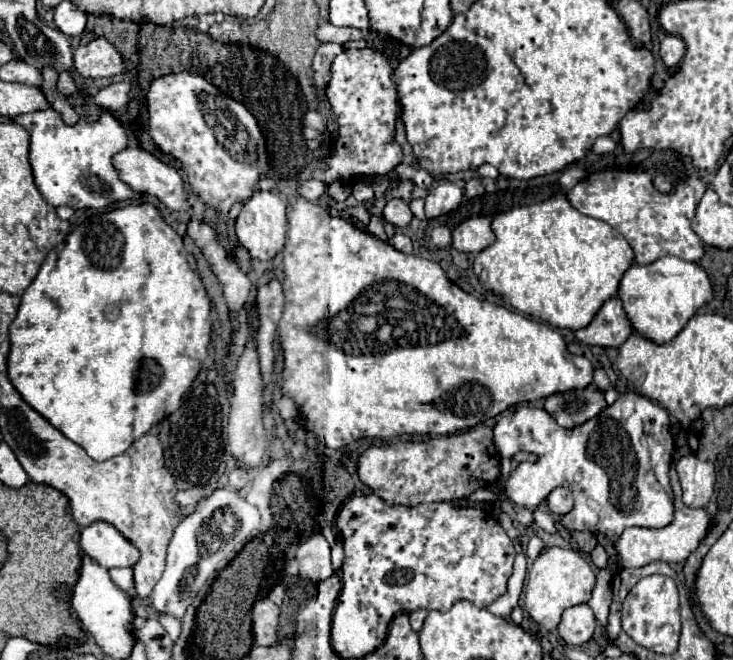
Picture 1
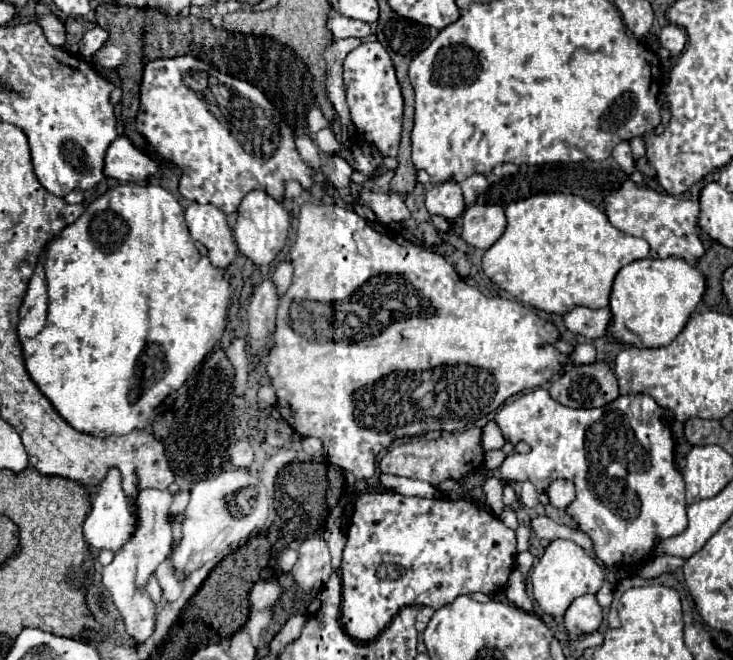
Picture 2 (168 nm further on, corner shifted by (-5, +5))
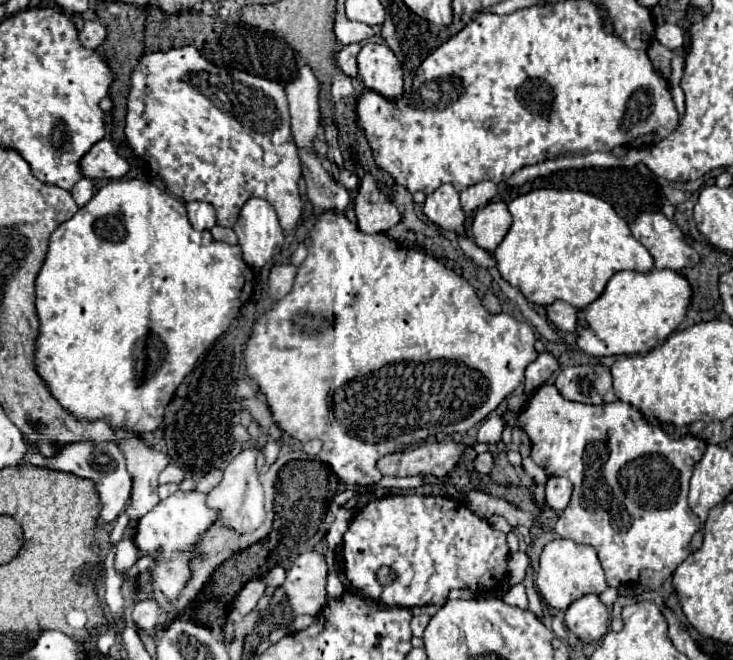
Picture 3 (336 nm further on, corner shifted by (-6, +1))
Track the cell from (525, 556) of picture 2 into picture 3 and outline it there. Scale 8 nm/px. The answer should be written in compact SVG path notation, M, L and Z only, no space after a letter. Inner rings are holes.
M523 584L511 586L511 590L503 596L503 600L505 600L509 606L519 606L519 608L527 610L527 594L525 594L525 586L523 586Z

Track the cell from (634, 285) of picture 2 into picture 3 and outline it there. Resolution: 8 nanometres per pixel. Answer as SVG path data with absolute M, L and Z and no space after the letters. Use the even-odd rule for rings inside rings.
M623 270L613 274L605 292L579 312L577 346L589 356L647 354L661 346L685 320L691 302L691 284L675 270Z

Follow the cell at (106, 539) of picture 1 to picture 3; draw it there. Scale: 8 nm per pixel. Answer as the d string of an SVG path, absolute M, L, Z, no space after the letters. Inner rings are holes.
M81 442L81 444L71 444L65 446L55 458L43 458L33 446L27 446L27 460L33 466L45 466L61 472L71 472L81 478L89 478L95 482L95 490L101 500L101 510L97 518L97 528L105 528L107 524L115 522L119 514L125 510L131 494L131 476L127 474L125 468L125 456L113 442L103 442L103 444L93 444L93 442Z

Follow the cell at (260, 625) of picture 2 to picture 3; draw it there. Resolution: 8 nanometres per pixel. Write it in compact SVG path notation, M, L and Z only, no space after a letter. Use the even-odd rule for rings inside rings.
M275 566L267 576L265 576L265 584L267 584L267 596L273 596L275 588L279 588L285 580L285 570L281 566Z

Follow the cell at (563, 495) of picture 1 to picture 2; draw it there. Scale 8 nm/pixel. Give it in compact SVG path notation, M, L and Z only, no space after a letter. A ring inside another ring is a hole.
M554 480L554 482L550 482L546 494L550 498L550 504L556 506L556 508L566 508L576 498L574 484L570 480Z

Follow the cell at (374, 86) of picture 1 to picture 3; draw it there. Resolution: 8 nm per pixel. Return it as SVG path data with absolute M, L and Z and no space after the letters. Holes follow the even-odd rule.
M365 44L357 54L359 78L367 90L373 90L395 102L403 94L403 72L395 54L385 44Z

